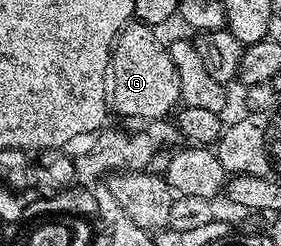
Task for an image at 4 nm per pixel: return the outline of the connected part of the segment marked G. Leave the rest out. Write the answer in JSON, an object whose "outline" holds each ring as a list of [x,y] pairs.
{"outline":[[[133,20],[113,42],[108,64],[108,108],[113,115],[164,120],[177,109],[180,102],[178,71],[174,68],[174,60],[170,60],[167,45],[163,41],[160,43],[156,34],[159,33],[153,27]]]}

